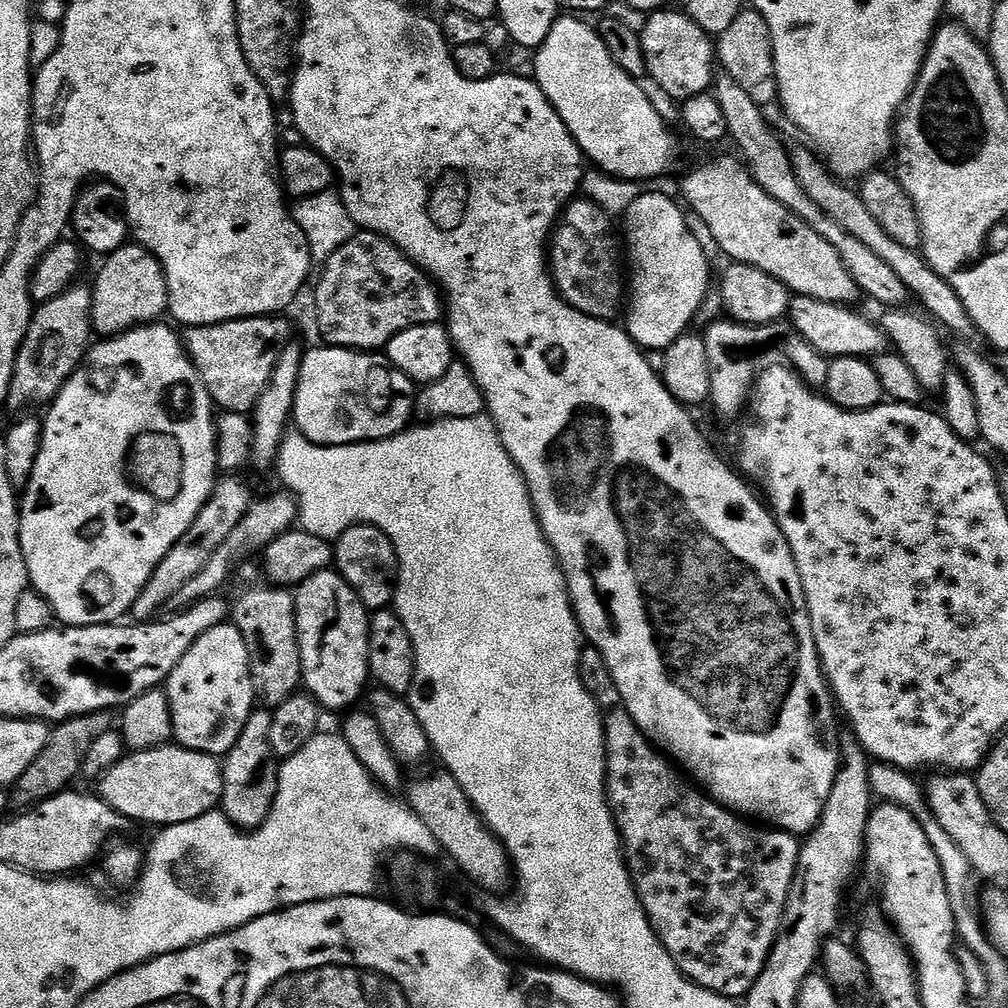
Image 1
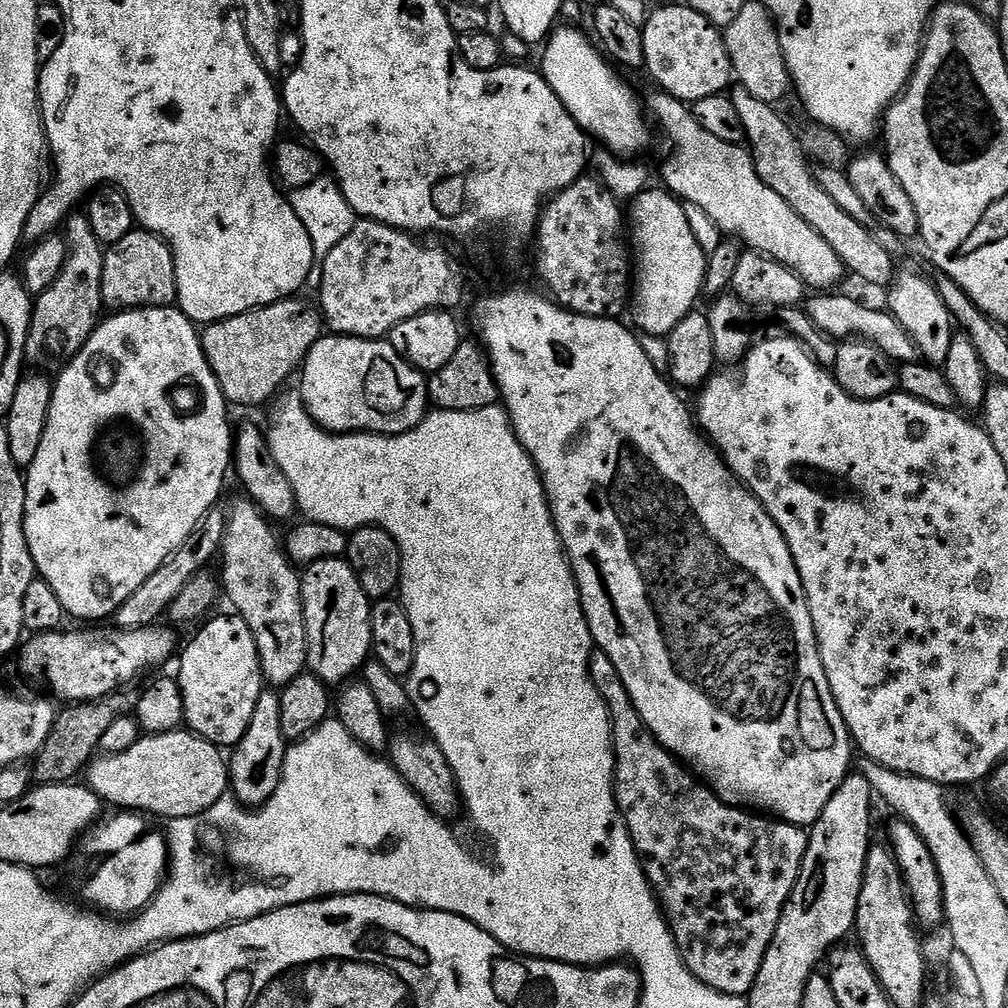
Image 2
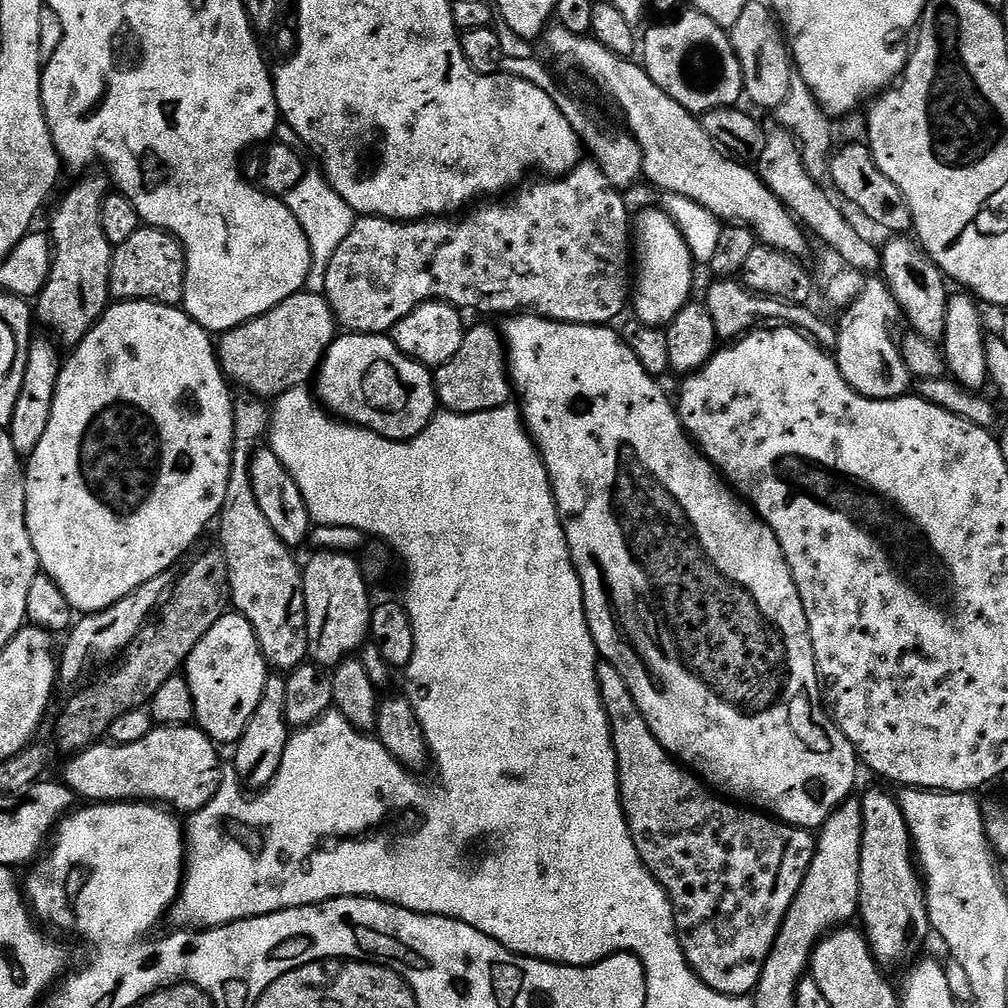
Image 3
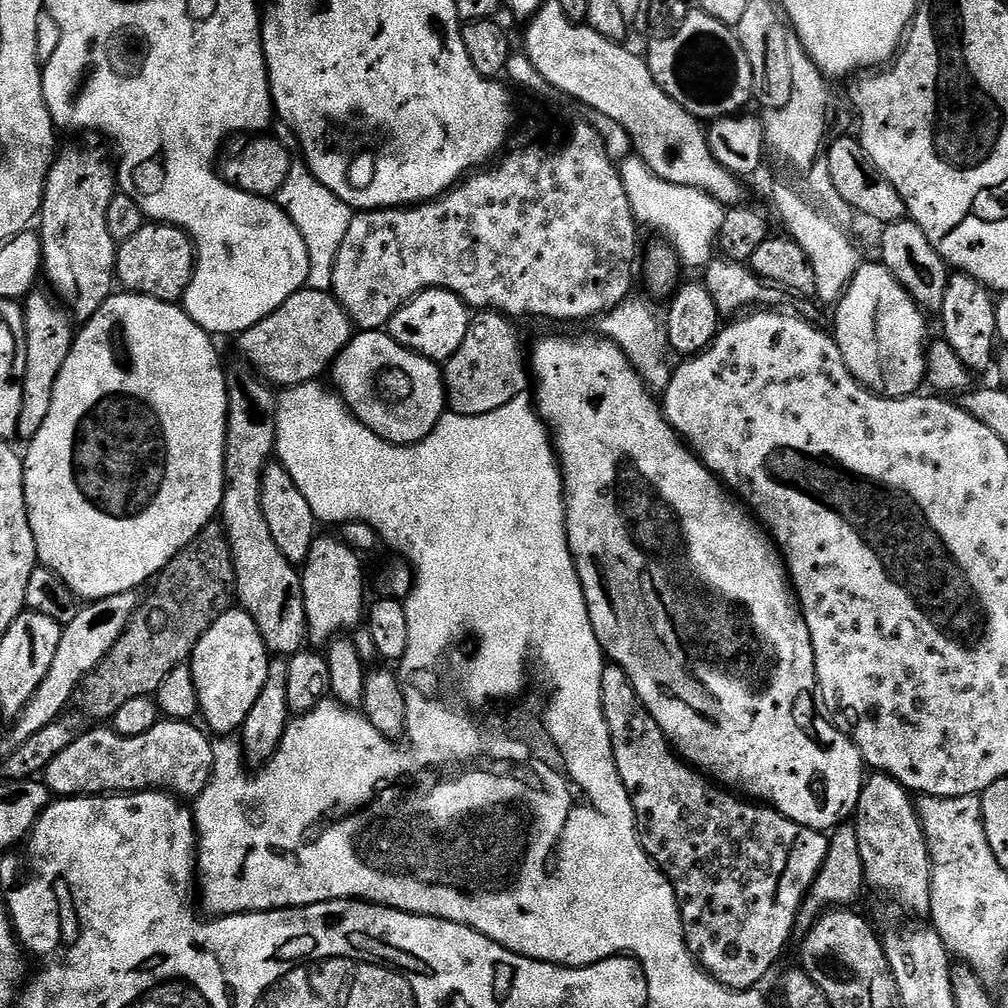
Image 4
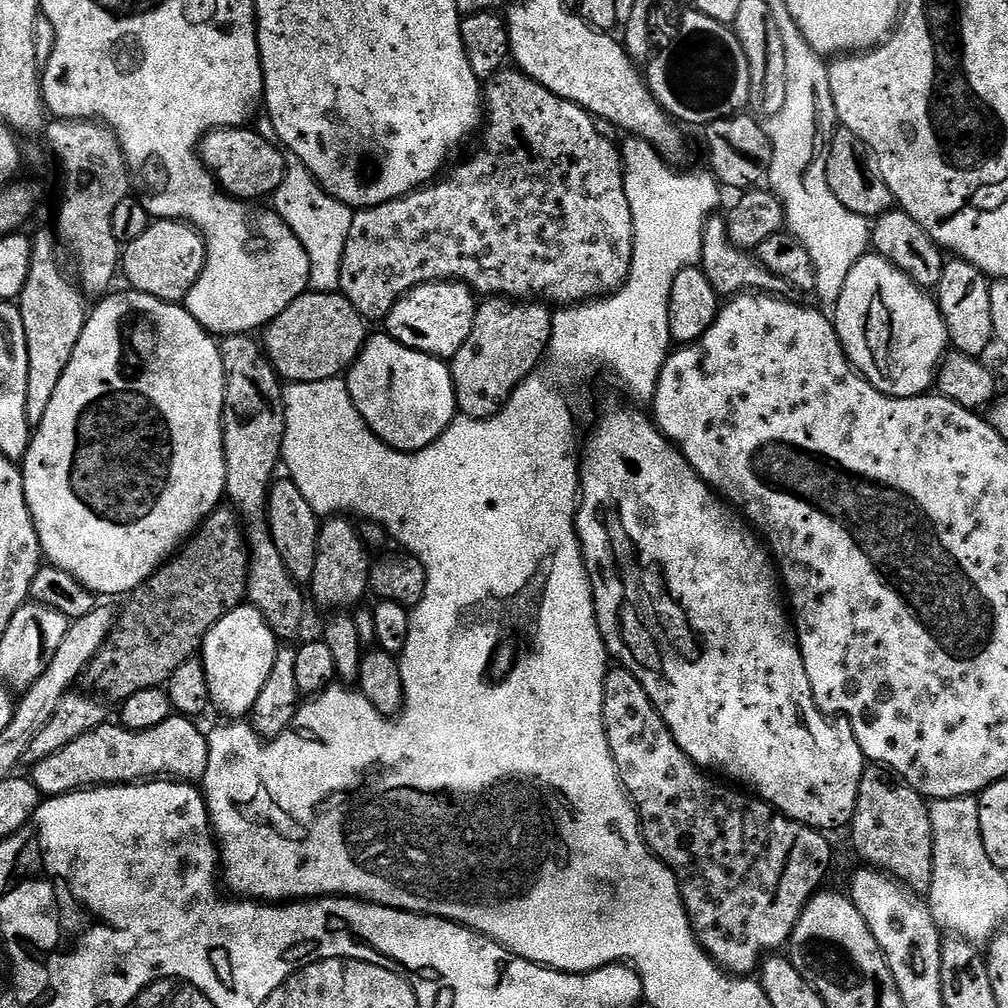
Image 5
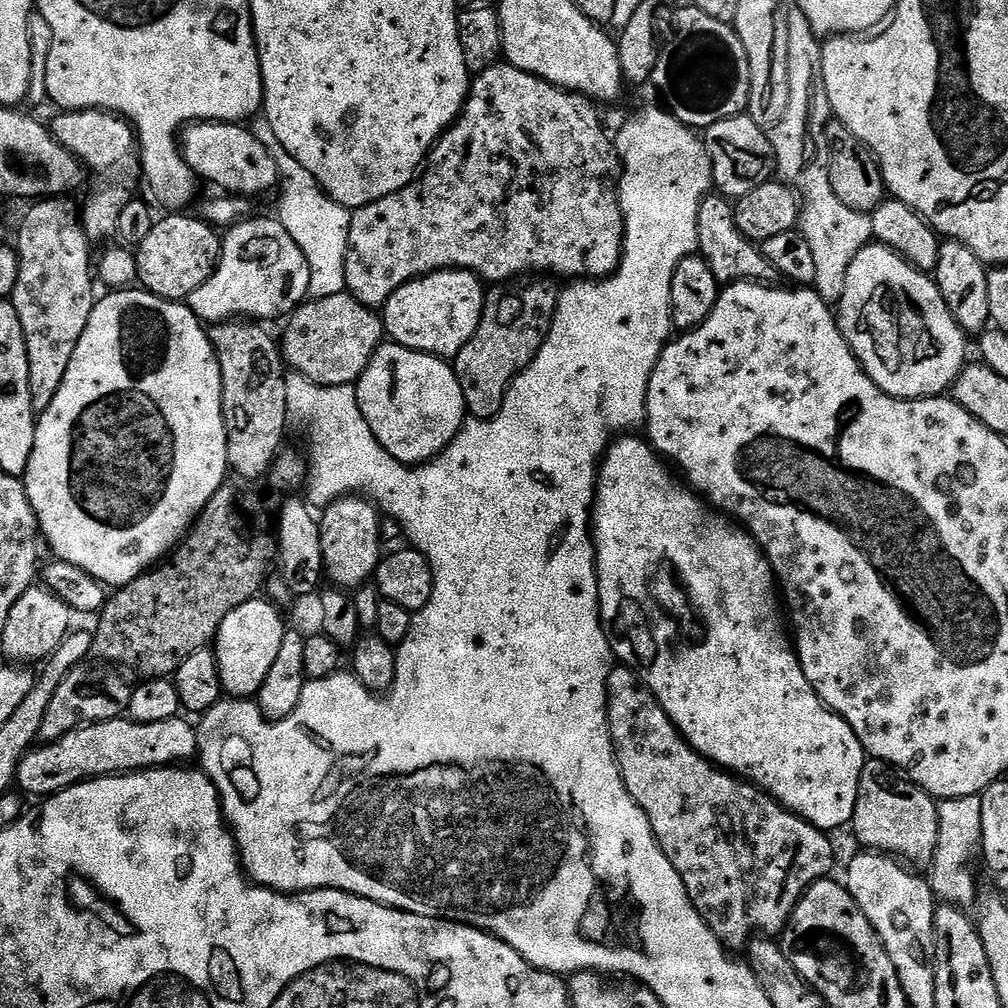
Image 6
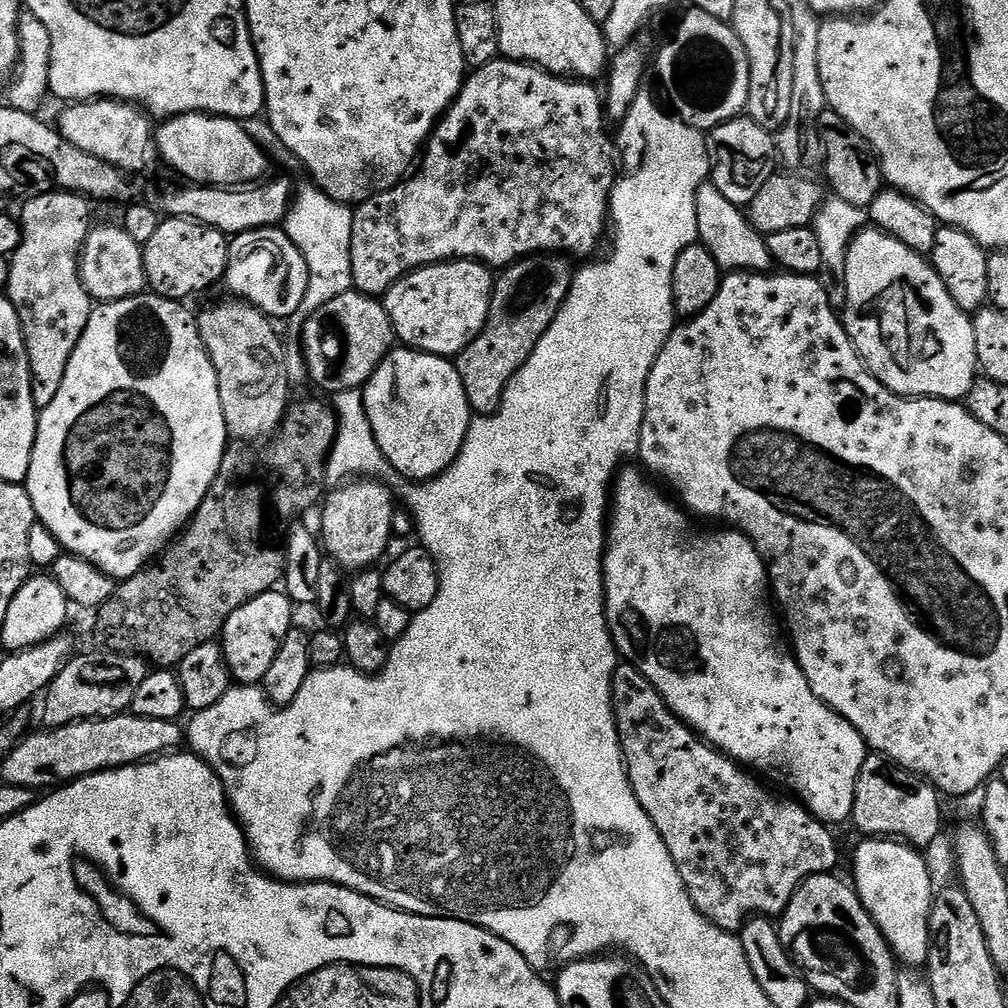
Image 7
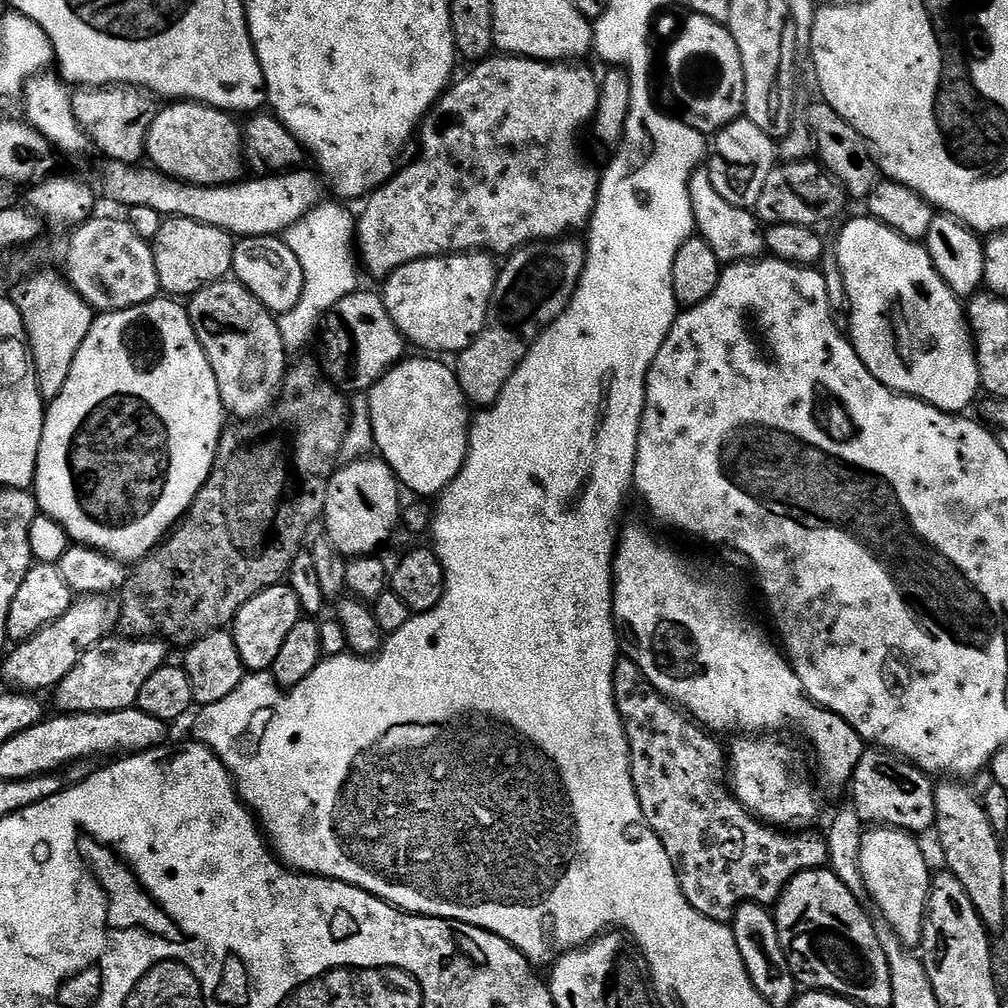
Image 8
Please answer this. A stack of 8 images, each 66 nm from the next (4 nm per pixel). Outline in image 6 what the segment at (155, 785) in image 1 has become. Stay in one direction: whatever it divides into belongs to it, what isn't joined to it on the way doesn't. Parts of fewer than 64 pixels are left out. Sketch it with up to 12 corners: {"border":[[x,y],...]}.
{"border":[[184,718],[86,724],[25,752],[21,793],[197,755]]}

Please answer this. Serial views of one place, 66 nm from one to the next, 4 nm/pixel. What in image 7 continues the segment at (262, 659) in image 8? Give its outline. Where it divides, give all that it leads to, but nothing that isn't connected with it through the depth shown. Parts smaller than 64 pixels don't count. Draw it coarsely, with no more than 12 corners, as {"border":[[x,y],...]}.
{"border":[[283,591],[247,600],[222,643],[233,681],[259,685],[294,627]]}

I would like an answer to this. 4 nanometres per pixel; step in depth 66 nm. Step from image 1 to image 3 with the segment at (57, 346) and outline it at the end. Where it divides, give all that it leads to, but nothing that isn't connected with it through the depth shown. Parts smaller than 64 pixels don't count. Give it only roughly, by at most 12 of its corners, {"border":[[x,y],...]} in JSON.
{"border":[[107,175],[52,212],[52,269],[34,316],[75,346],[110,307]]}

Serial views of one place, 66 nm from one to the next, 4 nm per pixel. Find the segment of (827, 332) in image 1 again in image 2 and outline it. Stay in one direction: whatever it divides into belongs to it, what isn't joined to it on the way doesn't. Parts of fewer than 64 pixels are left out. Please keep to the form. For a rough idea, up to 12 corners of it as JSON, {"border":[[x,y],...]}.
{"border":[[812,294],[806,311],[824,336],[859,338],[900,364],[918,353],[883,307]]}

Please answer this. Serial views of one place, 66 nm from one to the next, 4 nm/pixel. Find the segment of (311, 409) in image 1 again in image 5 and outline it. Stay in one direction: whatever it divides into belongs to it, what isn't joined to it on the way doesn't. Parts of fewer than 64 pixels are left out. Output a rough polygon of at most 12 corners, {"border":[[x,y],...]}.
{"border":[[369,335],[346,383],[398,452],[458,415],[451,367]]}

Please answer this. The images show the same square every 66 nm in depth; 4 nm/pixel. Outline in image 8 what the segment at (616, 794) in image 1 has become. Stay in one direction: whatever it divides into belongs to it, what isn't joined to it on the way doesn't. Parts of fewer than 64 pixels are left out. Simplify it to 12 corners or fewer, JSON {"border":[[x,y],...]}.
{"border":[[617,659],[642,814],[698,914],[775,905],[821,833],[741,806],[719,739]]}

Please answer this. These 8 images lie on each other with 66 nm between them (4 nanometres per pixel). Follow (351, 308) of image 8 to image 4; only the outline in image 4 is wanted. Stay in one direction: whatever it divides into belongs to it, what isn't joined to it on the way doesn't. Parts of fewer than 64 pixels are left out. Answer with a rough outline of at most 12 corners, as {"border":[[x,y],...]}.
{"border":[[307,286],[240,333],[269,385],[311,384],[354,335]]}

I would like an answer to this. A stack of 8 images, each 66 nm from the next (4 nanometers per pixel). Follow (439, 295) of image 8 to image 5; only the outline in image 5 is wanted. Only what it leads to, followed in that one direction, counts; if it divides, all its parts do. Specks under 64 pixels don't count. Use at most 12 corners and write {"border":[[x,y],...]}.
{"border":[[461,281],[410,289],[386,332],[451,358],[470,338],[477,293]]}

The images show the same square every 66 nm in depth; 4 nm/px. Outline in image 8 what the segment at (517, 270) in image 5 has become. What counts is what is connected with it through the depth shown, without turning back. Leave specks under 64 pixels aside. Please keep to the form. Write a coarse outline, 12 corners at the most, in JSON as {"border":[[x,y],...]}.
{"border":[[496,54],[367,197],[354,248],[431,256],[589,227],[601,81]]}

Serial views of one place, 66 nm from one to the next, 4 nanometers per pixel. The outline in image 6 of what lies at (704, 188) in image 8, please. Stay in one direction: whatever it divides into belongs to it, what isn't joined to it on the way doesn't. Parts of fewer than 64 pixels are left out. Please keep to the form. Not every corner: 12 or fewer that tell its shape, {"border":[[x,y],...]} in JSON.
{"border":[[704,197],[699,255],[721,284],[772,282],[731,199]]}

